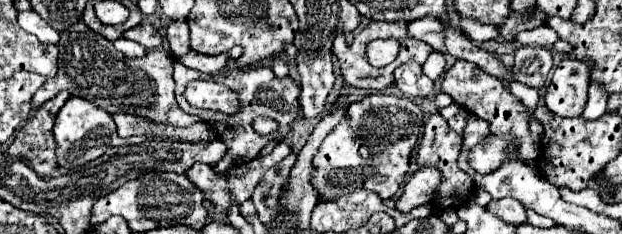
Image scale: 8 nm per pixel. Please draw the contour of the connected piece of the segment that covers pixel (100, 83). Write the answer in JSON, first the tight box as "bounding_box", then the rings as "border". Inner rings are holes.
{"bounding_box":[32,21,202,127],"border":[[[82,21],[74,23],[60,35],[58,43],[58,73],[48,79],[36,93],[32,107],[40,107],[44,101],[54,97],[60,91],[68,91],[70,95],[88,99],[96,105],[102,105],[110,115],[114,113],[132,113],[154,123],[168,123],[176,127],[188,127],[192,123],[202,121],[198,115],[184,113],[174,95],[174,79],[172,79],[172,55],[166,51],[148,51],[140,59],[128,59],[102,35],[90,31]]]}

